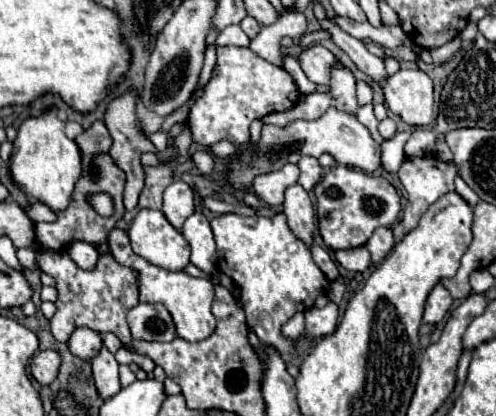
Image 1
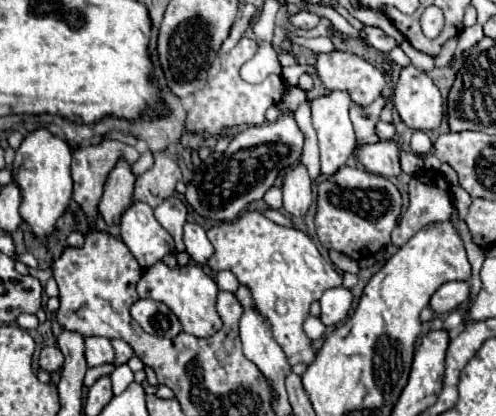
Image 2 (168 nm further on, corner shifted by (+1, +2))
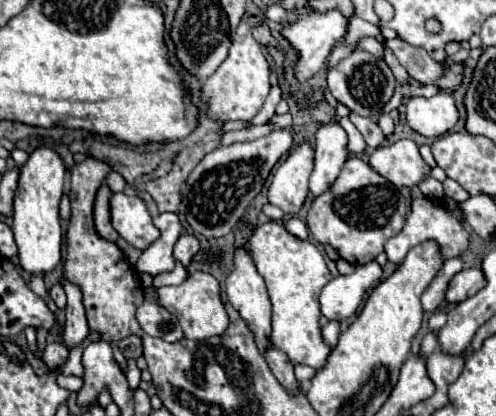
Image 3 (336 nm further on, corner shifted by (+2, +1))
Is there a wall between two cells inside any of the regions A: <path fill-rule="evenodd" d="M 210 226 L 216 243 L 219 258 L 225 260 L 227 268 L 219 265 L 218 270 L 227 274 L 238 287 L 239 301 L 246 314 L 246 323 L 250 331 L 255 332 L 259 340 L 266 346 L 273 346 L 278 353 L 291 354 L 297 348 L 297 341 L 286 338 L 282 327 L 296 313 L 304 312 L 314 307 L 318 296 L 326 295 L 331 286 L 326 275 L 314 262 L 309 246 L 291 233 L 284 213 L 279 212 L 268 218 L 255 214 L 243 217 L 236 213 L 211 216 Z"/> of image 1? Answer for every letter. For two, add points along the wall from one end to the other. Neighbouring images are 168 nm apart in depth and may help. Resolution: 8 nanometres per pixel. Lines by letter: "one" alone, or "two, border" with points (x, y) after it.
A: one

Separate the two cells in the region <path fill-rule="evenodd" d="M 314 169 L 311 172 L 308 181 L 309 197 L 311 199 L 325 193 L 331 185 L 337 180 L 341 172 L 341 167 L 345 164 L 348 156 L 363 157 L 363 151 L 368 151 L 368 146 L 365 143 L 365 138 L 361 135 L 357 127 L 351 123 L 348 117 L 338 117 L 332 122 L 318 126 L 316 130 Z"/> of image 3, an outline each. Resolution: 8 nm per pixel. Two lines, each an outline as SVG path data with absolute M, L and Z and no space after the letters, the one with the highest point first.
M338 117L336 118L337 124L345 130L346 136L348 136L348 142L346 148L352 156L363 157L363 151L368 151L368 146L365 143L365 138L361 135L357 127L351 123L348 117Z
M337 120L318 126L316 131L314 169L308 181L311 199L333 185L345 160L351 155L346 148L348 136Z

